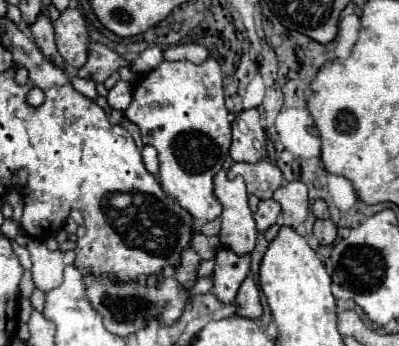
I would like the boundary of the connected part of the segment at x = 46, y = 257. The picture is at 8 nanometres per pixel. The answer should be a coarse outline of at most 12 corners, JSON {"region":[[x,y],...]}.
{"region":[[31,239],[33,283],[41,291],[59,287],[75,251],[49,251]]}

